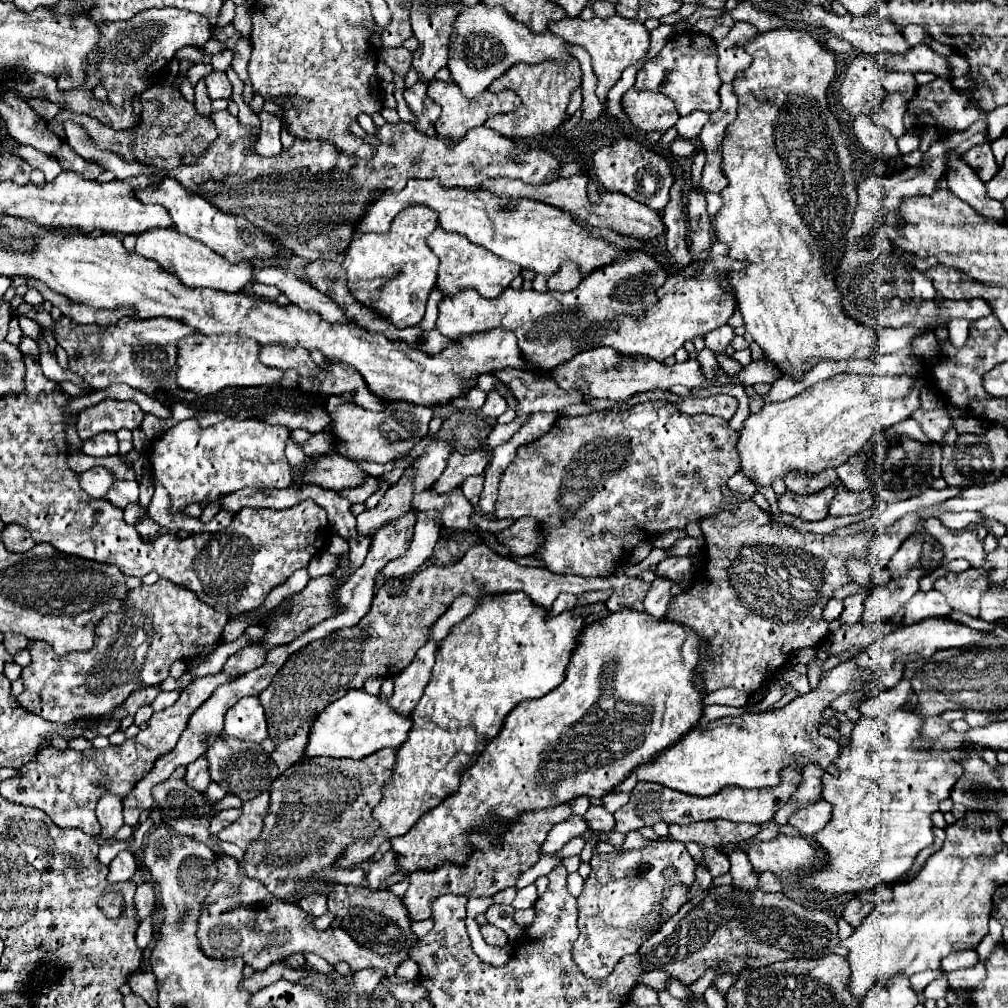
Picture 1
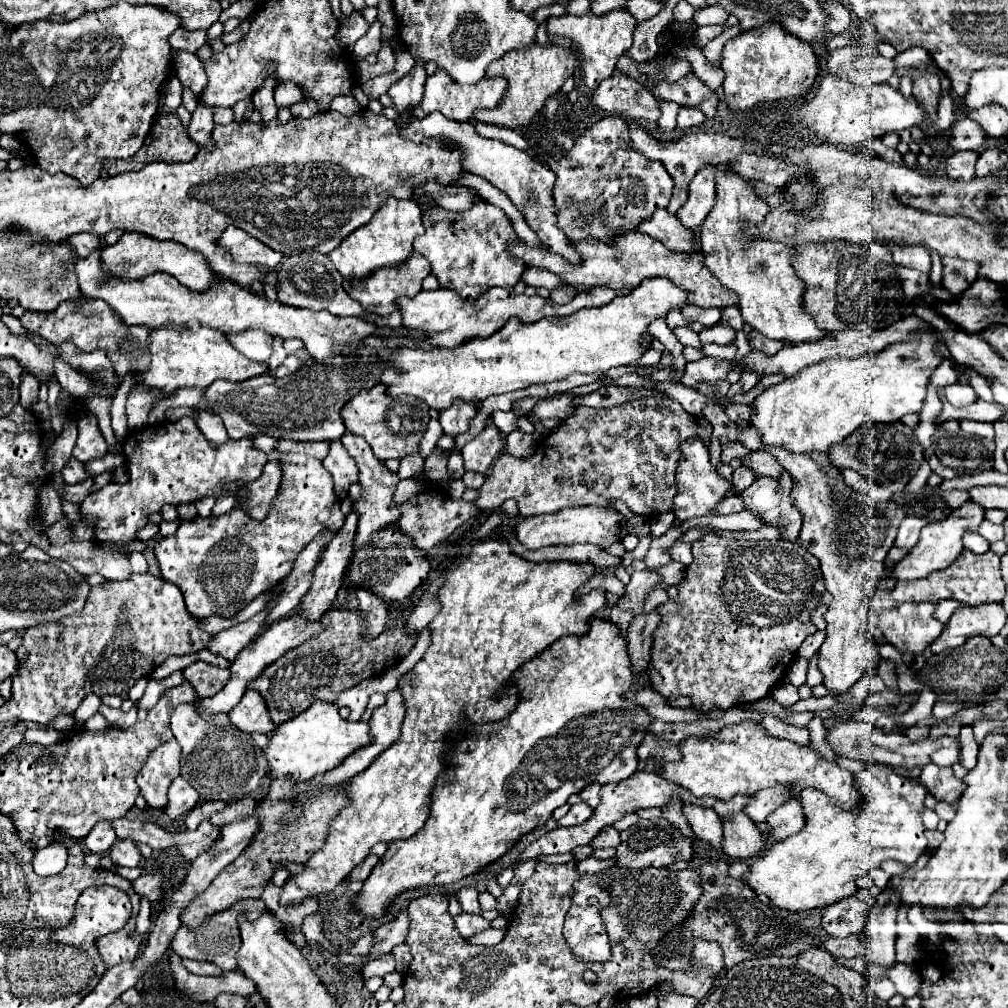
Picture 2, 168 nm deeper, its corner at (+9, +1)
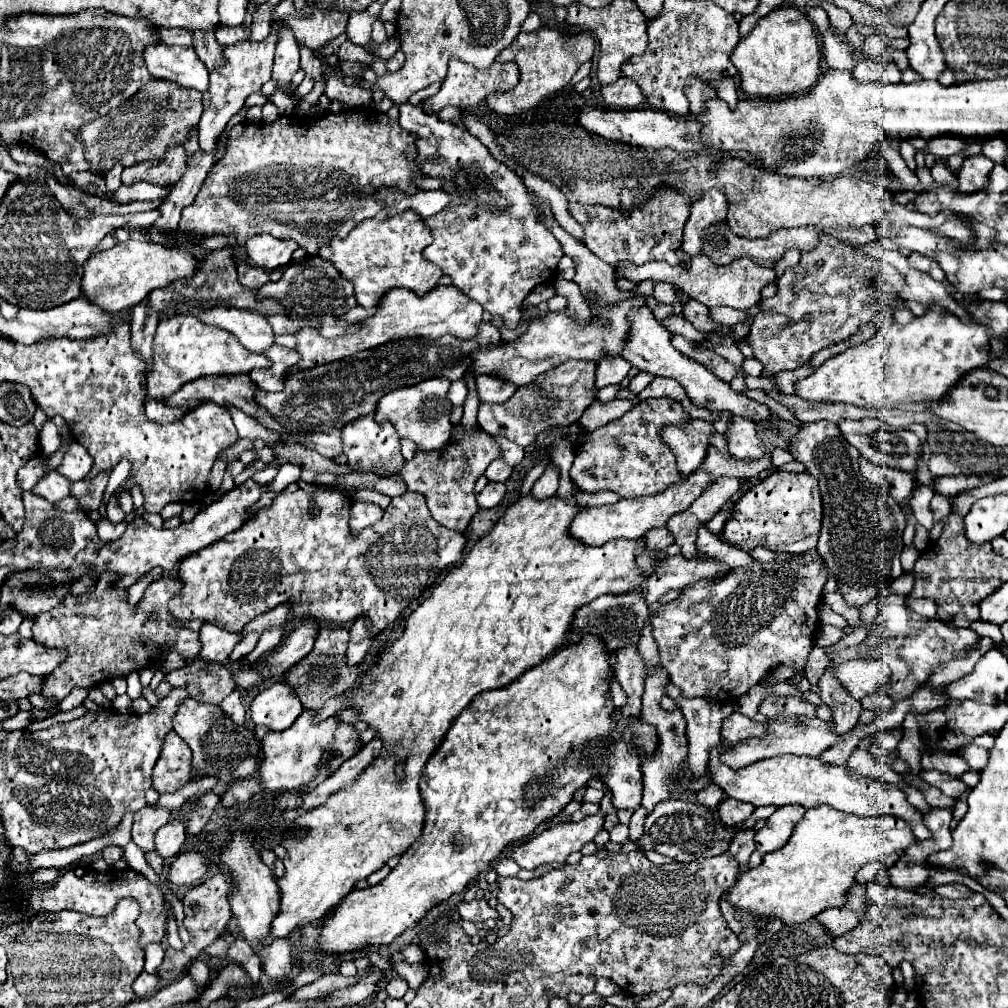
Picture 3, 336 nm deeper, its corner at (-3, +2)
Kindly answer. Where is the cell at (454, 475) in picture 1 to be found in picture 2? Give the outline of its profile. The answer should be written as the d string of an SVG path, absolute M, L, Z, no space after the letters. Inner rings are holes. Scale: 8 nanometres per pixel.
M489 421L483 427L483 431L463 447L465 469L485 475L501 451L503 451L503 443L501 443L499 429L495 427L495 423Z

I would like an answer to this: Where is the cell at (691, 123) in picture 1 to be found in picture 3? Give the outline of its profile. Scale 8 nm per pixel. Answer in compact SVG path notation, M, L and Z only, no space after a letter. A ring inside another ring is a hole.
M689 76L687 80L687 86L685 86L685 94L691 102L691 114L699 114L703 112L703 104L705 100L711 100L711 98L717 98L717 92L715 88L709 84L709 82L703 82L695 76Z

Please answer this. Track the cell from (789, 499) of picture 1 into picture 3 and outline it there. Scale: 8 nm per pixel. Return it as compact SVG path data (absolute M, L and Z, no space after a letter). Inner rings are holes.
M773 472L751 490L747 490L733 506L735 518L727 518L723 526L723 540L741 550L765 546L775 552L803 554L817 546L823 504L819 484L809 474Z

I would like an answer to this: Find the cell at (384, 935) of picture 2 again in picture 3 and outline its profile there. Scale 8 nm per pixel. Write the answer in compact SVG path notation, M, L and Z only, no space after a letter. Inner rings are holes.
M325 974L325 976L319 976L315 982L299 988L293 992L293 1000L297 1002L305 1002L305 1000L313 1000L313 998L323 998L327 996L329 992L333 992L335 988L345 988L347 984L353 984L355 978L345 978L343 974Z

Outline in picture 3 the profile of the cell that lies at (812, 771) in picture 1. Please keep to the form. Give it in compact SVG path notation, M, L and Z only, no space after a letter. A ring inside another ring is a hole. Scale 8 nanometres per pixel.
M663 800L645 820L645 834L643 838L637 842L641 852L647 850L655 850L659 854L685 854L685 862L689 860L703 860L703 858L711 858L717 854L727 852L733 836L737 830L745 830L745 828L753 828L757 820L761 818L769 818L773 814L775 808L755 808L755 812L749 816L749 820L745 820L739 826L727 828L721 824L719 816L715 816L715 810L705 808L697 802L685 802L685 800Z

